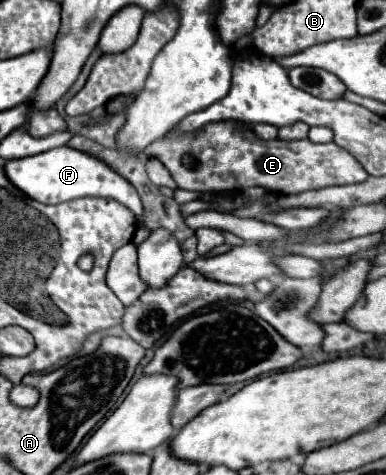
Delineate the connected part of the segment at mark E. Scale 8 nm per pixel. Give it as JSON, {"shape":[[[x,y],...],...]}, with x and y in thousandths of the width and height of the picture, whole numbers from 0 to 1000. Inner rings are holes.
{"shape":[[[560,257],[523,274],[482,286],[446,286],[440,278],[409,299],[389,303],[378,324],[409,333],[446,366],[461,396],[503,404],[617,404],[648,392],[699,392],[720,408],[777,408],[793,400],[824,400],[845,392],[927,387],[953,375],[938,345],[896,316],[850,303],[813,303],[803,295],[782,299],[731,299],[731,295],[674,295],[642,265],[617,274],[611,257]],[[503,324],[513,349],[503,358],[472,349],[472,328]]]}

